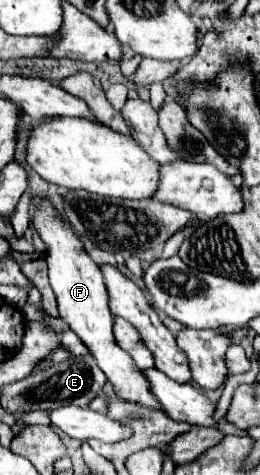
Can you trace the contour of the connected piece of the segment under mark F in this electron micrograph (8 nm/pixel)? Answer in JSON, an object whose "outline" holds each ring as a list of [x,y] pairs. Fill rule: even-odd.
{"outline":[[[39,199],[39,205],[33,211],[33,225],[47,245],[49,281],[57,295],[61,319],[87,345],[89,353],[95,357],[97,365],[103,369],[103,373],[105,373],[107,381],[111,383],[117,397],[131,401],[131,403],[145,405],[149,409],[157,407],[159,411],[163,411],[163,407],[155,401],[155,397],[149,389],[149,381],[143,375],[143,371],[137,365],[133,365],[133,359],[129,357],[129,353],[125,353],[113,337],[113,313],[109,309],[109,295],[105,293],[105,281],[101,277],[99,267],[91,261],[89,253],[85,251],[79,235],[57,213],[57,209],[47,199]]]}

